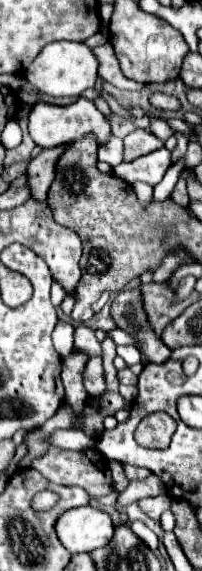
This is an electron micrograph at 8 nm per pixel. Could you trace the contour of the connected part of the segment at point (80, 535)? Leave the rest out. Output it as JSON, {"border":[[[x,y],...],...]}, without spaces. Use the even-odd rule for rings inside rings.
{"border":[[[96,506],[72,508],[56,522],[60,542],[72,552],[92,552],[102,548],[114,536],[114,524],[106,510]]]}

